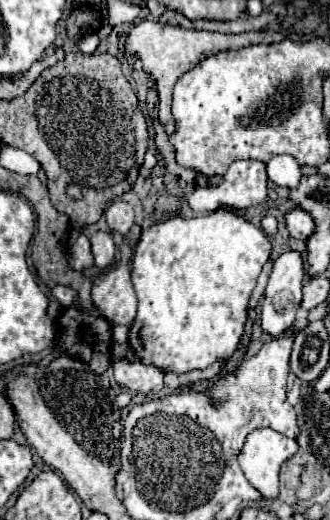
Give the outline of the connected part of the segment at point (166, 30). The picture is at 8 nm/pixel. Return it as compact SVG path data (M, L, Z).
M144 19L138 25L134 25L126 37L126 49L142 59L144 71L152 75L154 85L158 89L160 97L160 123L164 125L166 133L172 135L176 131L176 123L170 111L172 103L172 89L174 83L190 71L190 67L196 67L202 59L216 55L220 51L230 51L230 49L242 49L258 43L276 43L282 41L284 35L278 31L252 31L252 33L238 33L238 35L222 35L222 33L208 33L208 31L196 31L196 29L184 29L180 25L170 25L170 23L160 23L160 21L150 21Z

